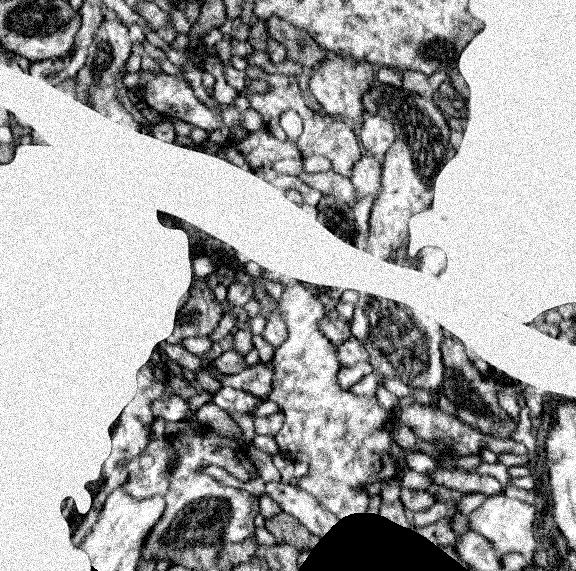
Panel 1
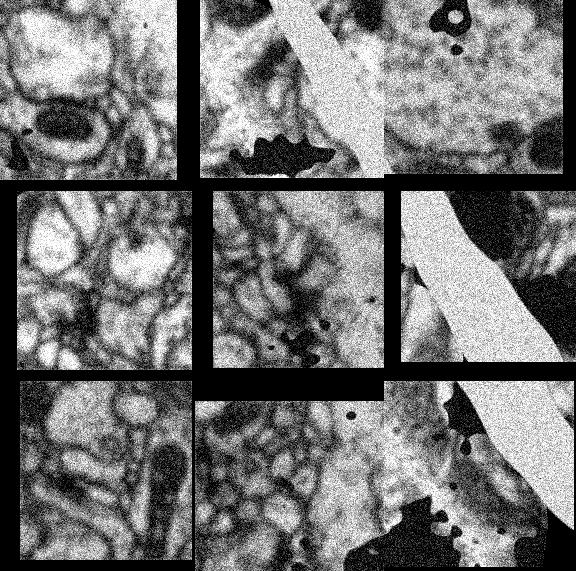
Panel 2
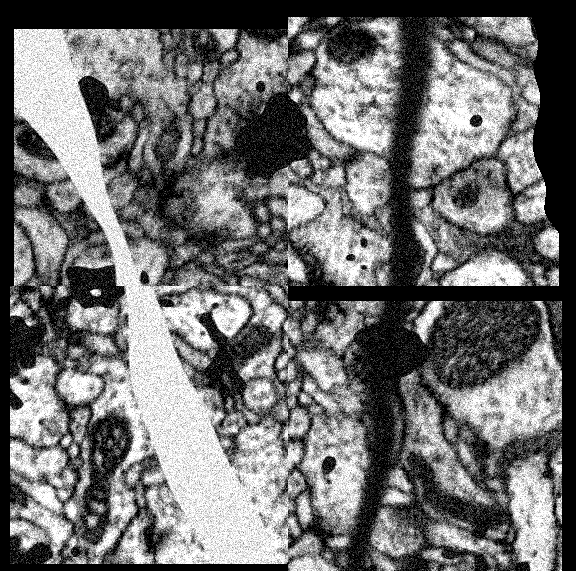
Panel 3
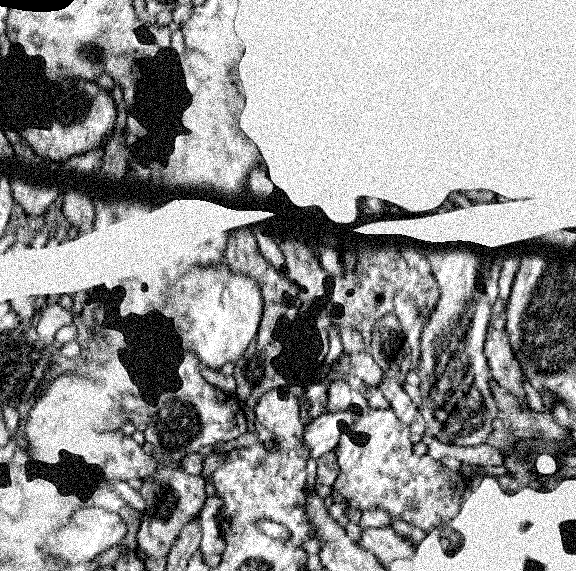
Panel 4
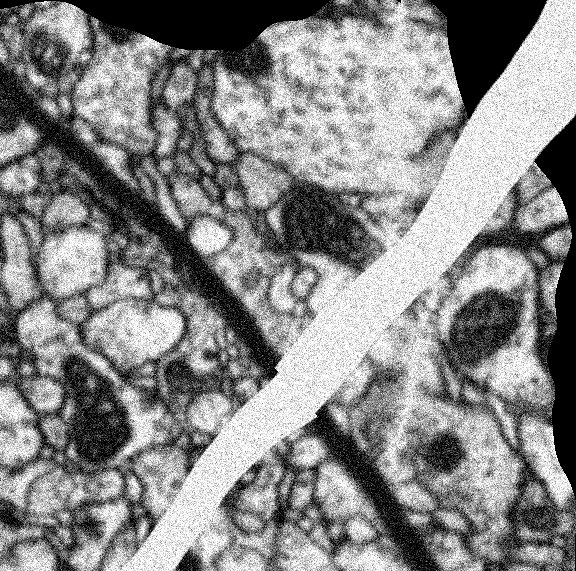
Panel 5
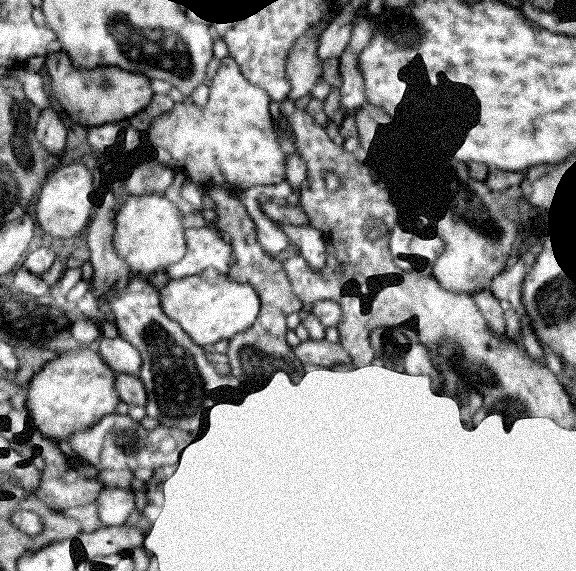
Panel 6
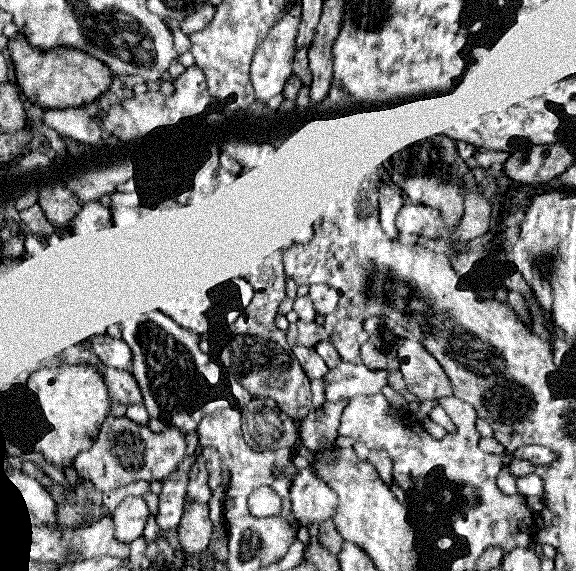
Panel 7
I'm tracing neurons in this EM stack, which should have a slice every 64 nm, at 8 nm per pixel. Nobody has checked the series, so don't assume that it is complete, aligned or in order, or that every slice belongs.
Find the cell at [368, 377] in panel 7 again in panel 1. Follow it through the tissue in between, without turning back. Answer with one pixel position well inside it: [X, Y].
[231, 400]

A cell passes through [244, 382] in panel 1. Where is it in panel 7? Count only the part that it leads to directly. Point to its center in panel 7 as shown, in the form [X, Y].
[329, 354]

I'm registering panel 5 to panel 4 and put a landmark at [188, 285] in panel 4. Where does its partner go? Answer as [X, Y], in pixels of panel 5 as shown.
[113, 314]

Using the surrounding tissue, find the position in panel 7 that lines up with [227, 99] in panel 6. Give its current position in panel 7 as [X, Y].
[195, 105]

